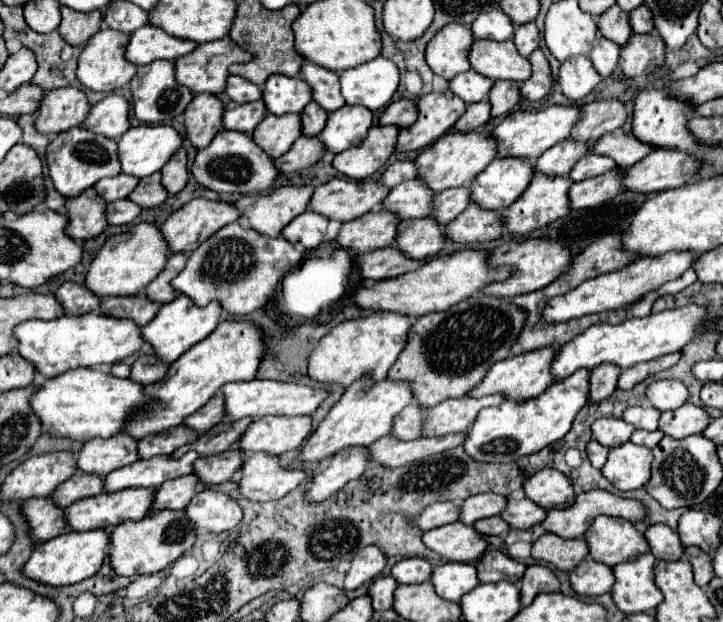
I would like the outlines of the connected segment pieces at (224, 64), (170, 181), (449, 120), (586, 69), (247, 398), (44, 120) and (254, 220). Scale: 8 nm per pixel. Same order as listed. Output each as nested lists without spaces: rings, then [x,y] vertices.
[[[229,36],[223,40],[213,40],[213,42],[203,42],[197,46],[197,50],[193,50],[193,54],[185,54],[185,58],[179,58],[175,62],[177,68],[177,82],[181,82],[183,86],[187,86],[193,94],[201,94],[201,92],[209,92],[209,94],[221,94],[225,92],[227,86],[227,78],[229,78],[229,66],[231,64],[241,64],[241,62],[249,62],[253,56],[251,52],[243,50],[241,46],[237,46],[231,40],[231,54],[229,54]]]
[[[181,148],[161,170],[163,176],[163,186],[167,188],[169,194],[177,194],[185,188],[189,174],[187,174],[187,152]]]
[[[451,90],[421,96],[417,100],[419,118],[413,126],[399,130],[397,150],[413,152],[433,144],[437,138],[447,134],[453,128],[453,124],[465,114],[465,106],[467,104]]]
[[[577,56],[577,58],[565,60],[561,64],[559,78],[557,78],[563,94],[571,102],[579,102],[585,96],[589,96],[591,92],[595,92],[597,86],[601,84],[601,80],[603,80],[603,76],[597,74],[597,70],[593,68],[593,64],[587,56]]]
[[[249,380],[249,382],[235,382],[225,384],[221,388],[223,394],[223,406],[225,406],[225,418],[239,420],[245,416],[251,418],[263,418],[263,416],[303,416],[313,414],[315,408],[325,400],[325,390],[313,390],[303,384],[291,384],[291,382],[273,382],[273,380]]]
[[[77,88],[49,90],[39,106],[35,126],[43,134],[59,134],[73,126],[81,126],[89,108],[87,96]]]
[[[281,186],[271,194],[241,196],[237,202],[233,202],[233,206],[253,230],[267,234],[269,238],[277,238],[293,218],[307,210],[311,194],[311,186]]]

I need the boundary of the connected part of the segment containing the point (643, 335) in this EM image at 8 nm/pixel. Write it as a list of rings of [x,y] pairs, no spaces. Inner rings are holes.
[[[689,304],[683,308],[649,314],[645,318],[629,318],[615,326],[613,324],[593,324],[583,334],[575,336],[571,342],[563,344],[559,348],[559,352],[553,356],[553,362],[551,362],[553,382],[565,380],[579,368],[593,370],[601,364],[615,364],[625,370],[639,362],[655,360],[655,358],[671,354],[671,352],[681,352],[683,346],[687,342],[691,342],[693,336],[697,334],[697,330],[701,328],[703,318],[705,318],[703,306]]]

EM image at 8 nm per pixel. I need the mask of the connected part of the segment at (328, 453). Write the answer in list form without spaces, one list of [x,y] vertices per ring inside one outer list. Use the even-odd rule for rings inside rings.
[[[357,380],[353,386],[345,390],[341,400],[329,410],[329,414],[323,418],[317,430],[311,432],[311,436],[307,438],[297,458],[303,462],[319,462],[335,456],[337,452],[349,446],[371,446],[377,438],[389,434],[393,416],[399,414],[411,402],[413,402],[413,396],[409,394],[409,386],[405,386],[405,382],[381,380],[381,382],[375,382],[371,390],[363,392],[363,380]]]

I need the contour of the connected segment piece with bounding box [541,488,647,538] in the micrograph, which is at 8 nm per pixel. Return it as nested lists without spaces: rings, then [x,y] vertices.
[[[591,490],[591,492],[585,492],[585,494],[579,494],[577,496],[577,500],[575,500],[575,504],[573,506],[569,506],[569,508],[563,508],[563,510],[549,510],[549,514],[547,514],[547,518],[545,518],[545,522],[541,524],[547,532],[555,532],[555,534],[559,534],[561,538],[581,538],[585,532],[587,532],[587,528],[591,526],[591,522],[597,518],[597,516],[601,516],[601,514],[605,514],[605,516],[613,516],[613,518],[623,518],[623,520],[629,520],[629,522],[641,522],[641,520],[645,520],[645,516],[647,516],[647,510],[645,510],[645,506],[639,502],[639,500],[627,500],[627,498],[621,498],[621,496],[615,496],[615,494],[611,494],[611,492],[607,492],[607,490]]]

